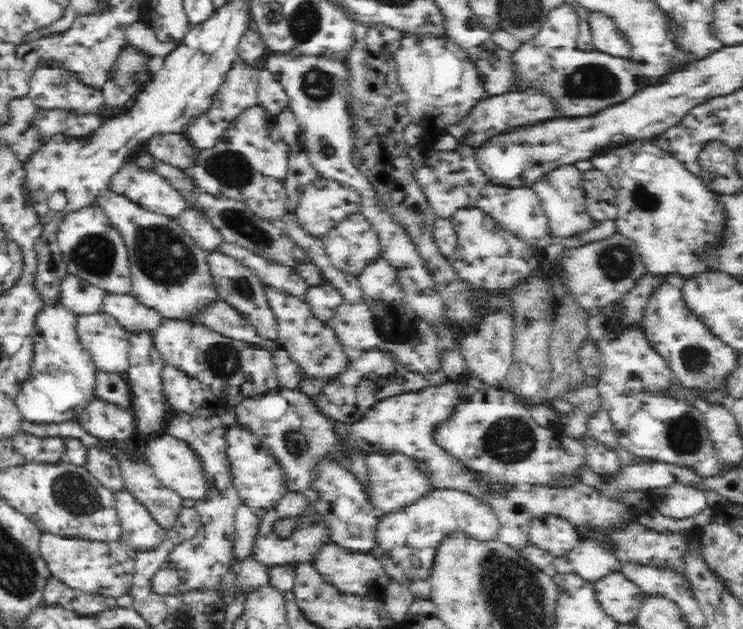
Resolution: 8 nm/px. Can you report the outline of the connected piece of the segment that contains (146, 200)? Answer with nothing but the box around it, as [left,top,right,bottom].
[109,160,188,218]

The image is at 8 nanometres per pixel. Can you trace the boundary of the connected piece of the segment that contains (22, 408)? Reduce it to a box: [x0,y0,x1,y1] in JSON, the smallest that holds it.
[16,303,98,422]

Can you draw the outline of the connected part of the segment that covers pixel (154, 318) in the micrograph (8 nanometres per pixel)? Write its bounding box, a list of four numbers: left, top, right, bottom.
[101,292,164,333]

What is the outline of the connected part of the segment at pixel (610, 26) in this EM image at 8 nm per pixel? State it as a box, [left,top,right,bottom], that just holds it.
[589,11,631,58]

